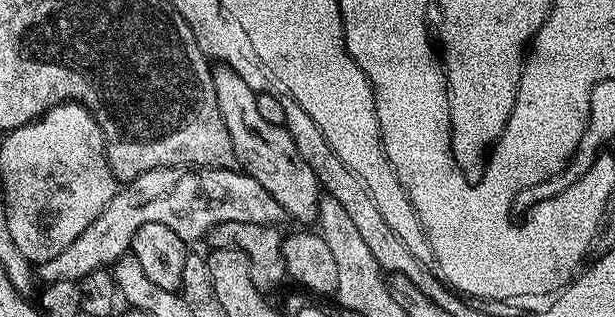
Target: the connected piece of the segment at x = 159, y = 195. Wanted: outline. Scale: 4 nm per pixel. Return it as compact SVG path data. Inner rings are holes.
M173 167L155 169L146 171L133 181L127 182L123 187L117 188L110 203L106 203L106 207L98 215L98 219L94 219L94 223L90 223L90 227L86 227L86 231L82 231L82 235L78 235L78 239L74 239L74 243L70 243L70 247L58 251L58 255L54 255L54 259L39 262L35 266L34 272L44 285L59 281L78 283L83 277L94 271L108 269L115 265L116 260L123 253L131 250L134 235L138 235L138 227L143 227L145 223L166 223L166 227L170 227L170 231L174 231L174 235L178 235L186 242L195 243L199 237L200 240L207 238L208 232L214 227L218 227L218 223L262 223L263 225L279 226L280 220L285 220L285 217L282 203L278 203L270 195L270 191L266 191L266 187L262 187L262 183L258 183L258 179L254 179L249 173L245 173L239 168Z

